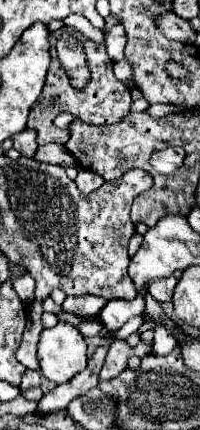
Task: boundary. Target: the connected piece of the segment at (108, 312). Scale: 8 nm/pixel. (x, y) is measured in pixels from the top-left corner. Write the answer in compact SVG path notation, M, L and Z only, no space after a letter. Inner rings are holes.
M137 295L137 299L133 299L133 303L129 301L123 301L123 299L117 299L117 301L109 301L101 313L99 313L99 319L101 323L105 325L105 329L109 333L121 329L131 317L135 315L143 315L145 311L145 301L141 295Z

